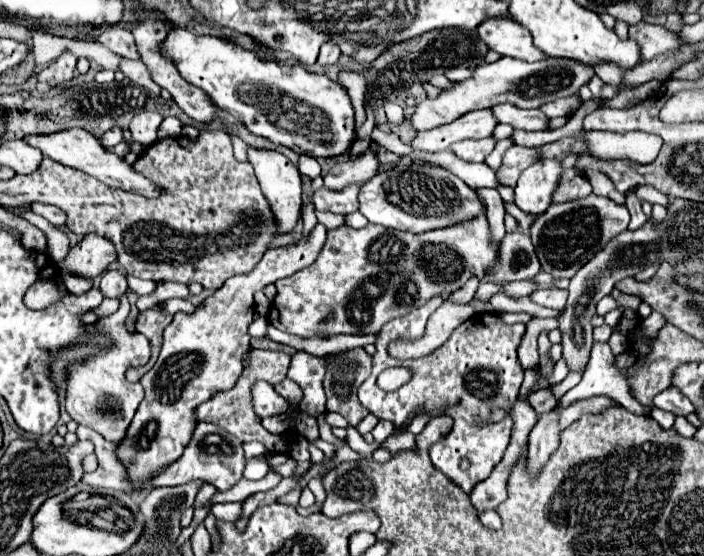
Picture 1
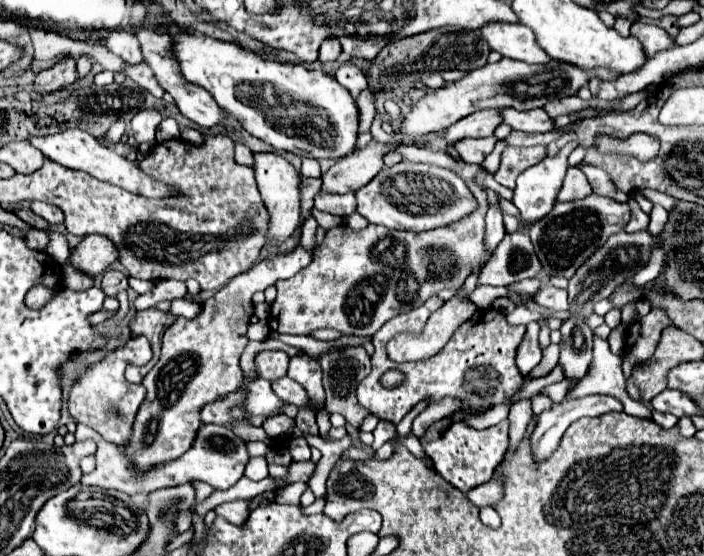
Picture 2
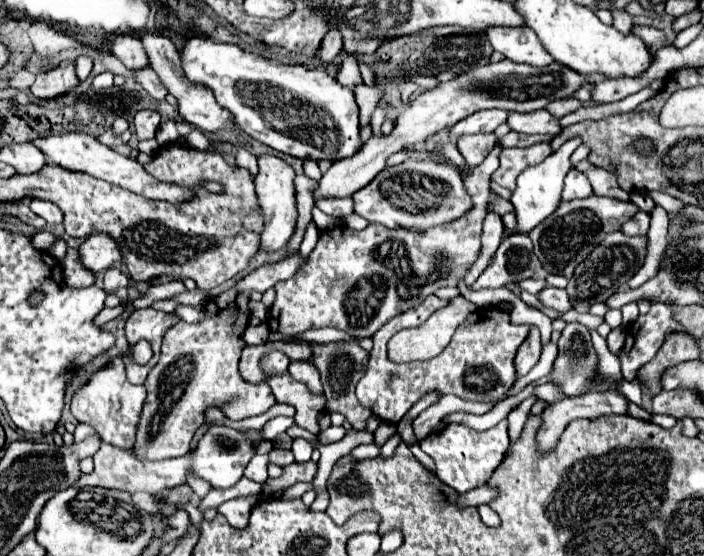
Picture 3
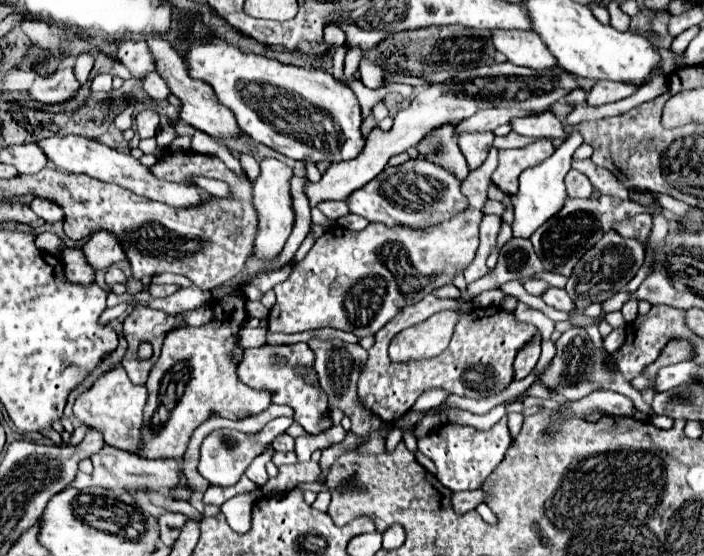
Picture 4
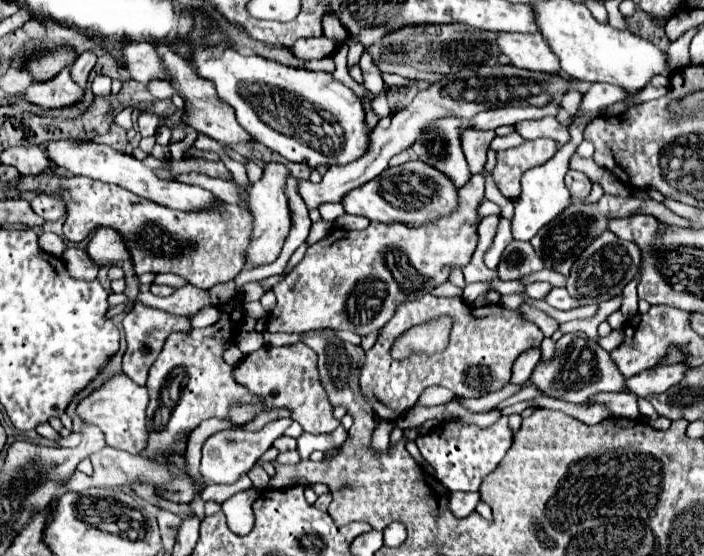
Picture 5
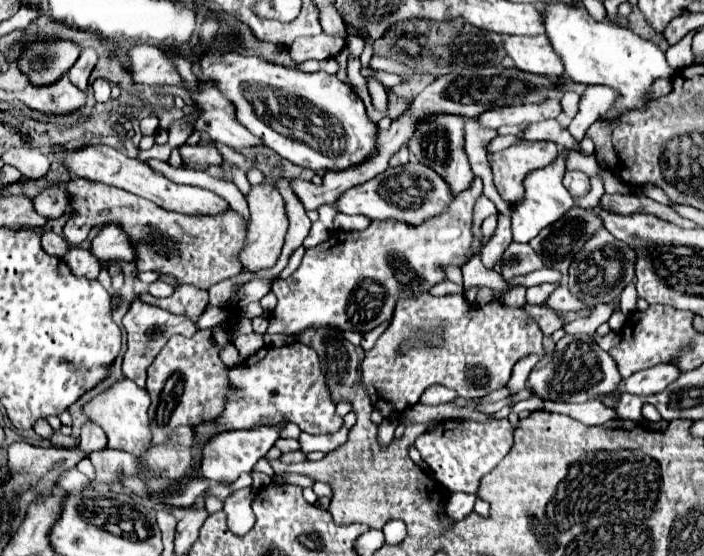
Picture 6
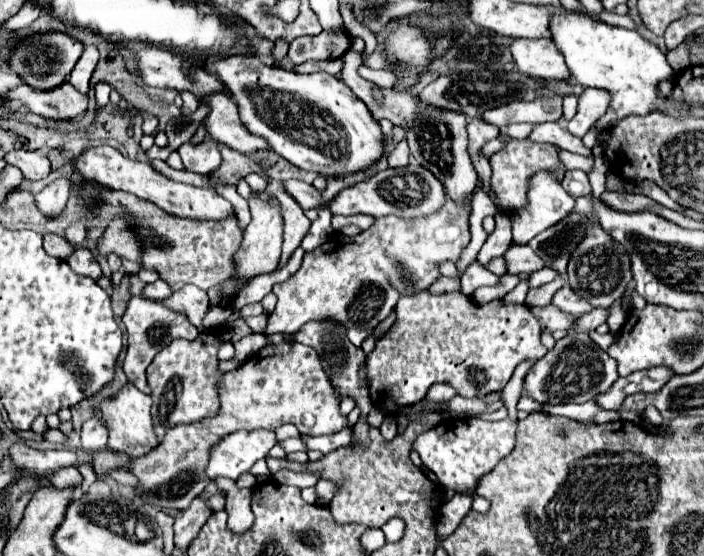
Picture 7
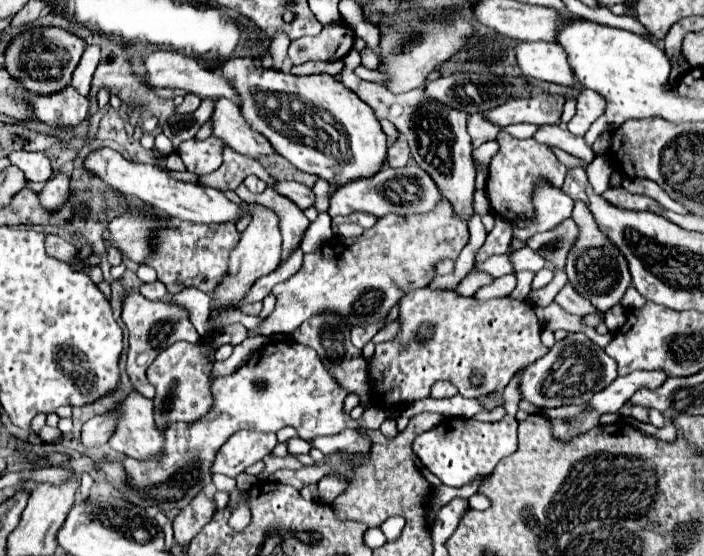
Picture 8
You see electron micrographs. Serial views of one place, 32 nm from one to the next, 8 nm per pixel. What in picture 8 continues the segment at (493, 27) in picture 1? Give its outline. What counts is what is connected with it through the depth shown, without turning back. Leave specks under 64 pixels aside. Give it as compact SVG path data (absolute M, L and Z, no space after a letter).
M520 42L516 48L516 56L524 76L554 82L568 88L578 86L574 70L568 64L568 54L558 44Z

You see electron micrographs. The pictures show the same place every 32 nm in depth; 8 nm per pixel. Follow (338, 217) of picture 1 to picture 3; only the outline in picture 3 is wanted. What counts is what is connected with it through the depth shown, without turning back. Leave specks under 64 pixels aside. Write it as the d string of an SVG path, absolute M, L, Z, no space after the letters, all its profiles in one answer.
M316 206L312 208L312 220L314 220L314 224L316 224L320 230L330 230L330 228L334 228L334 226L338 224L338 220L336 220L336 218L326 216L326 214L324 214L324 212L320 212Z

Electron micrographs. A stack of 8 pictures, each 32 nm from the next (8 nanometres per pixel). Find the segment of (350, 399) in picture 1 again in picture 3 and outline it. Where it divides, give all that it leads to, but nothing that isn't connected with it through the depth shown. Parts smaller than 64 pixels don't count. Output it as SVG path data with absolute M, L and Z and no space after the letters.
M358 342L314 344L314 364L320 372L322 388L324 388L326 400L328 400L326 408L328 408L328 412L344 414L350 420L352 430L356 430L356 432L366 430L366 420L370 416L370 410L366 410L356 398L356 384L358 384L362 372L366 372L366 360L368 360L368 352Z

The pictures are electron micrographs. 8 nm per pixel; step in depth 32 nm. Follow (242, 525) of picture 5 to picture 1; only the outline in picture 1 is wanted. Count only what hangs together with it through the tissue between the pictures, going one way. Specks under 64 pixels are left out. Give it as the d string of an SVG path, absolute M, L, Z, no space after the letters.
M232 502L232 504L216 504L212 506L212 514L218 520L226 520L226 522L236 522L242 516L242 502Z

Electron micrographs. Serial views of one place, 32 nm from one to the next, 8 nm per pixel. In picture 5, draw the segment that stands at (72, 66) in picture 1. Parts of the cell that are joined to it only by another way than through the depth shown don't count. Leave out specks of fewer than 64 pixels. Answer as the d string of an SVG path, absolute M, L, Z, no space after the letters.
M68 68L62 70L54 80L48 80L46 84L32 82L26 88L26 92L20 94L20 98L44 110L62 110L62 108L74 106L82 102L82 96L84 96L84 90L72 82Z

